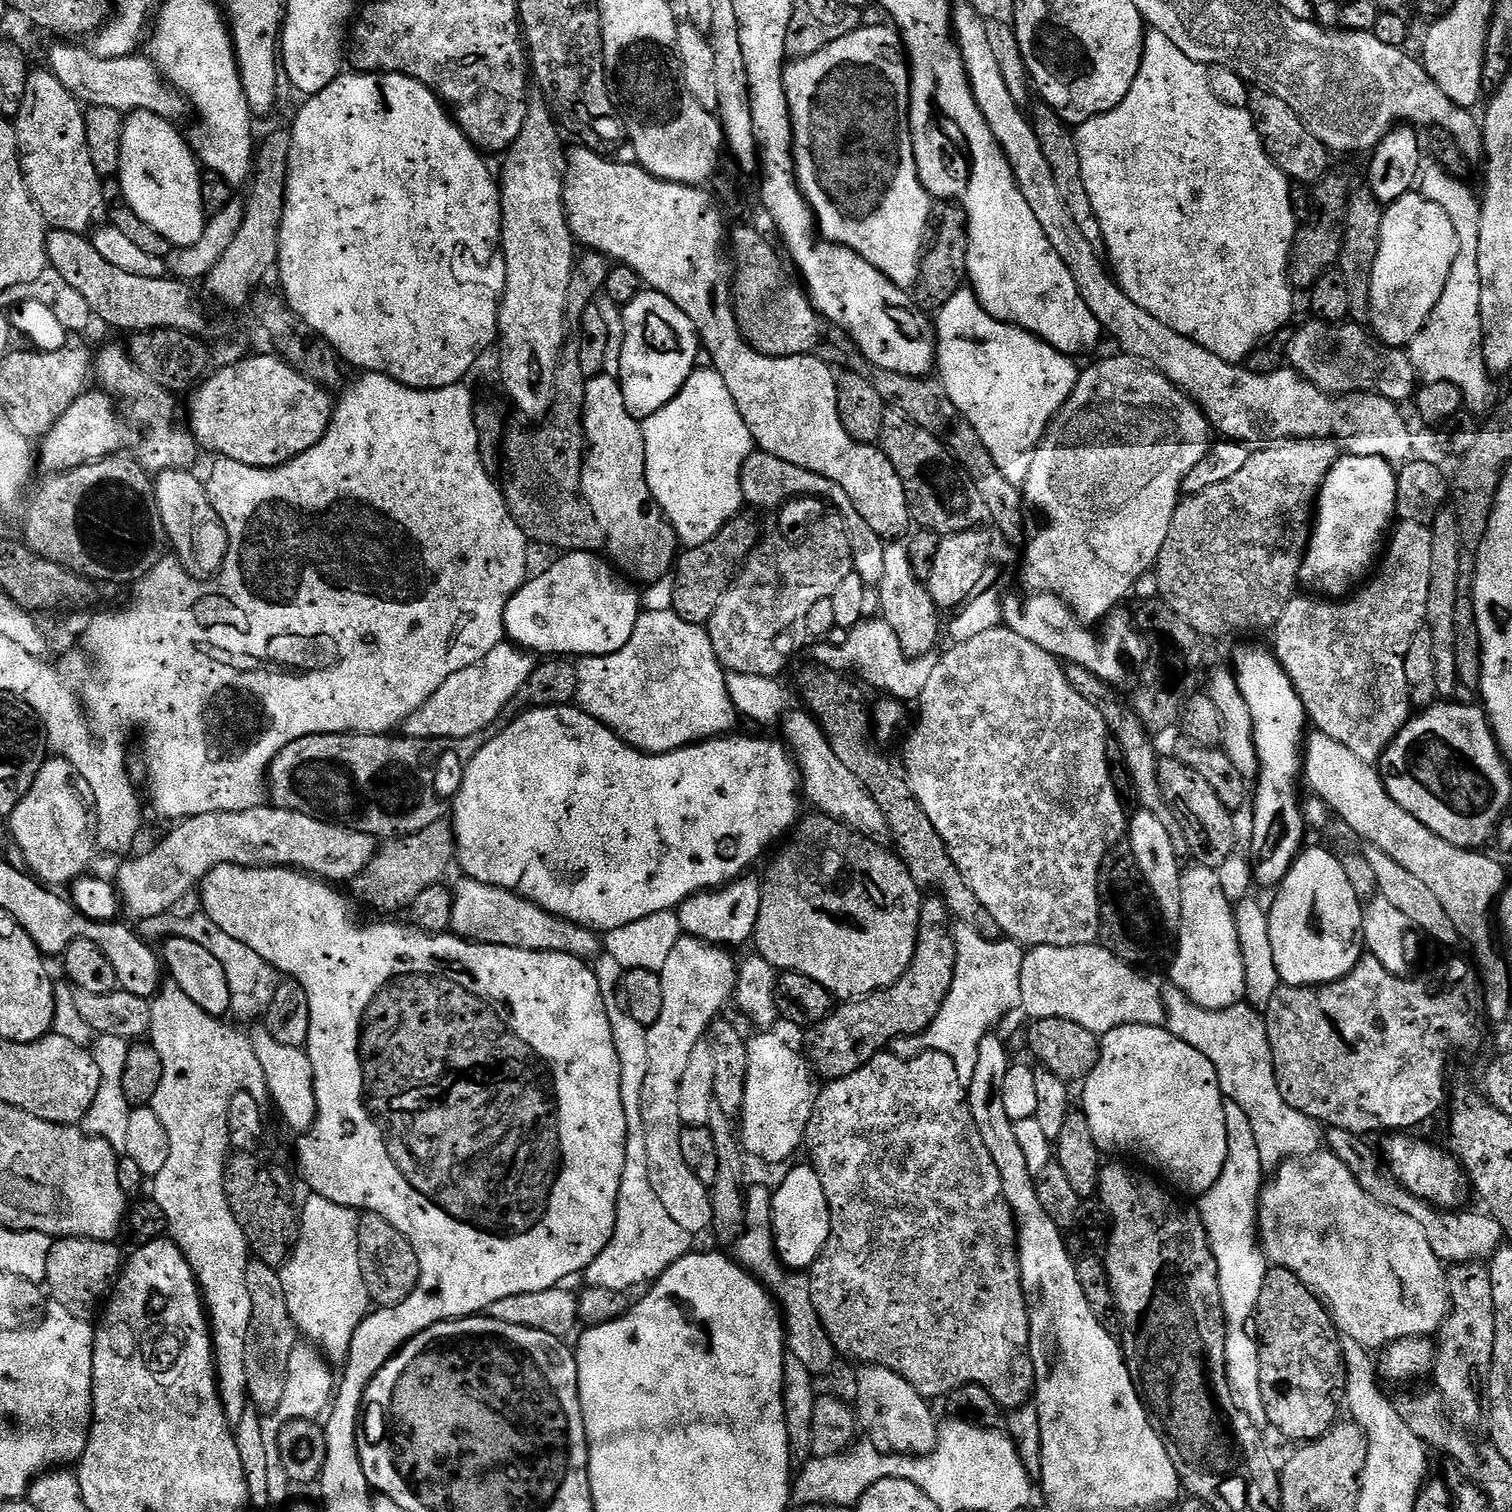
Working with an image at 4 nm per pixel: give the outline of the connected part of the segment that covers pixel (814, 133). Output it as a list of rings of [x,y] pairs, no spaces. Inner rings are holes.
[[[862,26],[818,54],[793,59],[784,69],[784,89],[792,119],[792,154],[800,192],[825,241],[849,248],[870,262],[894,286],[916,287],[924,231],[934,201],[920,181],[908,121],[910,73],[900,33],[895,27]]]

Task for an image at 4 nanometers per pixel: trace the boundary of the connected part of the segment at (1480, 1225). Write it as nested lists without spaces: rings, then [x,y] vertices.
[[[1328,1128],[1326,1132],[1327,1151],[1331,1152],[1334,1158],[1338,1158],[1338,1162],[1342,1162],[1346,1166],[1346,1170],[1350,1170],[1350,1174],[1354,1174],[1358,1186],[1362,1186],[1362,1190],[1366,1190],[1366,1194],[1370,1194],[1370,1198],[1374,1198],[1374,1202],[1378,1202],[1398,1214],[1406,1214],[1412,1221],[1418,1222],[1418,1226],[1422,1226],[1422,1230],[1426,1230],[1426,1239],[1430,1241],[1430,1250],[1434,1250],[1434,1254],[1445,1265],[1455,1266],[1457,1264],[1491,1261],[1498,1249],[1505,1243],[1504,1239],[1506,1239],[1504,1227],[1500,1225],[1493,1216],[1489,1216],[1483,1211],[1480,1211],[1480,1213],[1464,1212],[1465,1210],[1441,1210],[1432,1207],[1432,1205],[1425,1202],[1425,1200],[1418,1199],[1414,1194],[1410,1194],[1410,1190],[1406,1190],[1397,1182],[1396,1175],[1382,1159],[1381,1153],[1377,1151],[1377,1149],[1375,1152],[1375,1150],[1367,1144],[1368,1142],[1365,1137],[1356,1136],[1350,1130]]]

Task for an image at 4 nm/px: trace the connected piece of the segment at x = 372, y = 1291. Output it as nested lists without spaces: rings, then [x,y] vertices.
[[[364,1212],[358,1222],[358,1258],[362,1266],[362,1278],[366,1282],[369,1301],[380,1308],[393,1308],[402,1303],[416,1289],[420,1277],[418,1254],[408,1237],[386,1218],[376,1212]]]

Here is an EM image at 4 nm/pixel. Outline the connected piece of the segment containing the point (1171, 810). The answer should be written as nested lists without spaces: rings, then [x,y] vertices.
[[[1161,759],[1158,782],[1162,786],[1167,815],[1172,815],[1181,824],[1180,832],[1188,839],[1188,844],[1196,855],[1195,863],[1205,868],[1220,868],[1238,848],[1236,828],[1232,825],[1233,813],[1222,806],[1222,802],[1218,802],[1218,794],[1214,794],[1214,790],[1206,786],[1203,778],[1180,760]]]

